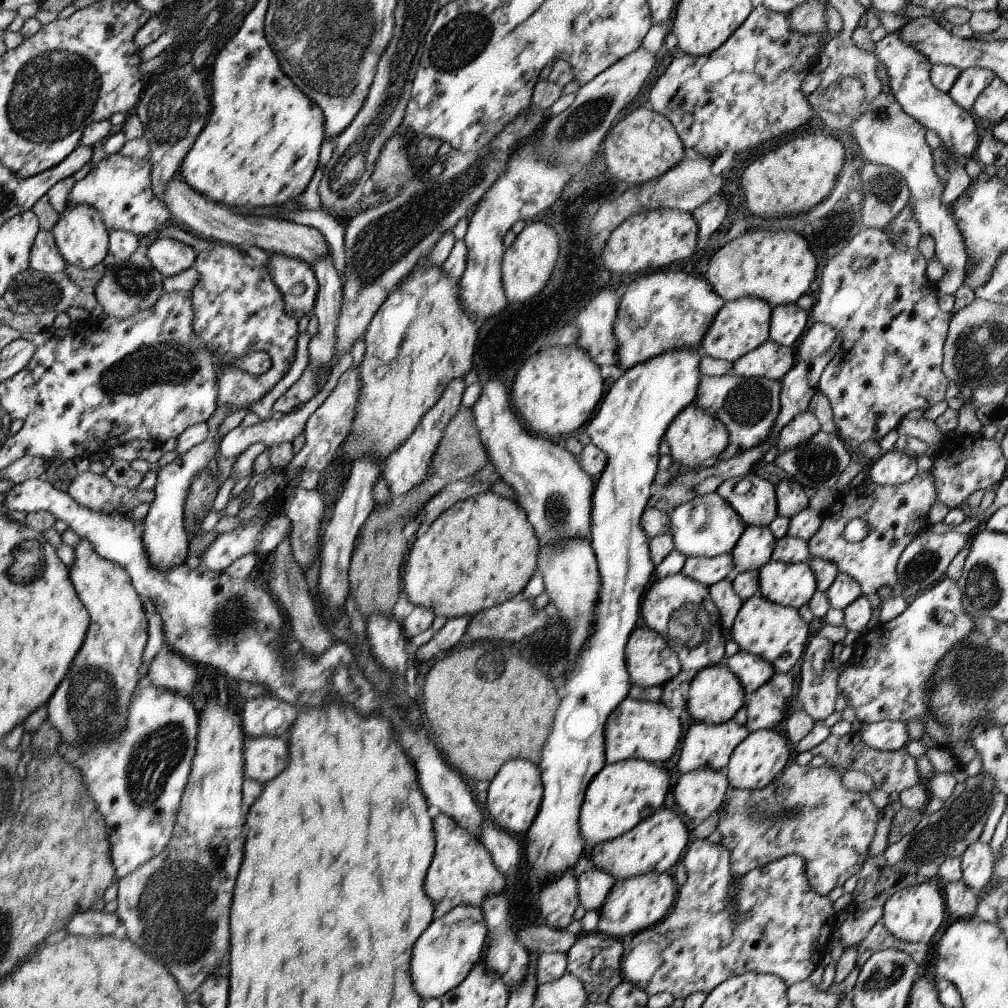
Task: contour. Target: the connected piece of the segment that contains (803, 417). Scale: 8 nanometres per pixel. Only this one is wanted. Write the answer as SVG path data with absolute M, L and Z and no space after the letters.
M810 411L804 414L798 414L790 424L787 424L779 434L779 440L776 444L777 456L784 454L786 450L796 448L802 442L808 442L814 434L820 431L820 423L814 414Z

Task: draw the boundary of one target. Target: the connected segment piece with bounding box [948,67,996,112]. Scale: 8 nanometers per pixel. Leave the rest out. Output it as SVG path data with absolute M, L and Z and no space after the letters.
M972 68L961 71L958 80L949 90L952 100L964 110L972 112L978 95L996 78L990 69Z

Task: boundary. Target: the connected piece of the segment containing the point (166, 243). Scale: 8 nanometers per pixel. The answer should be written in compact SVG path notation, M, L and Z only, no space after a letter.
M159 237L148 247L148 258L165 278L184 272L193 266L197 254L178 254L174 238Z

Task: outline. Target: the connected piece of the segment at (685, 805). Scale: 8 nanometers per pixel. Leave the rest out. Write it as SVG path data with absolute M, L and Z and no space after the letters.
M692 770L678 778L678 784L674 786L674 798L690 821L706 820L725 804L728 785L725 770Z

